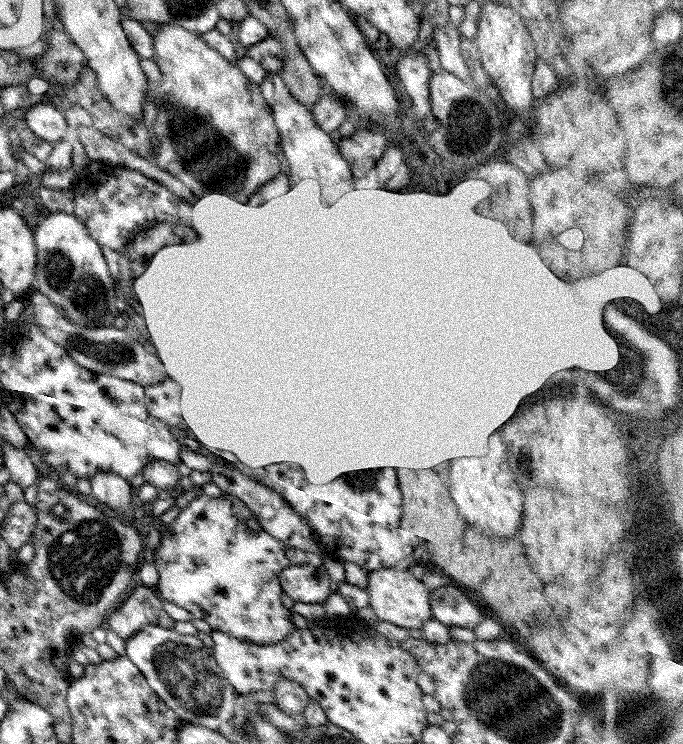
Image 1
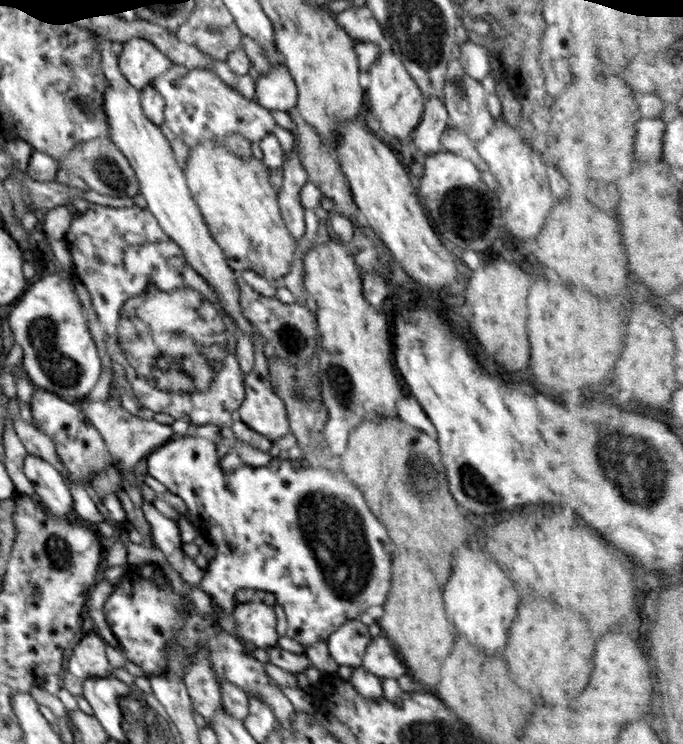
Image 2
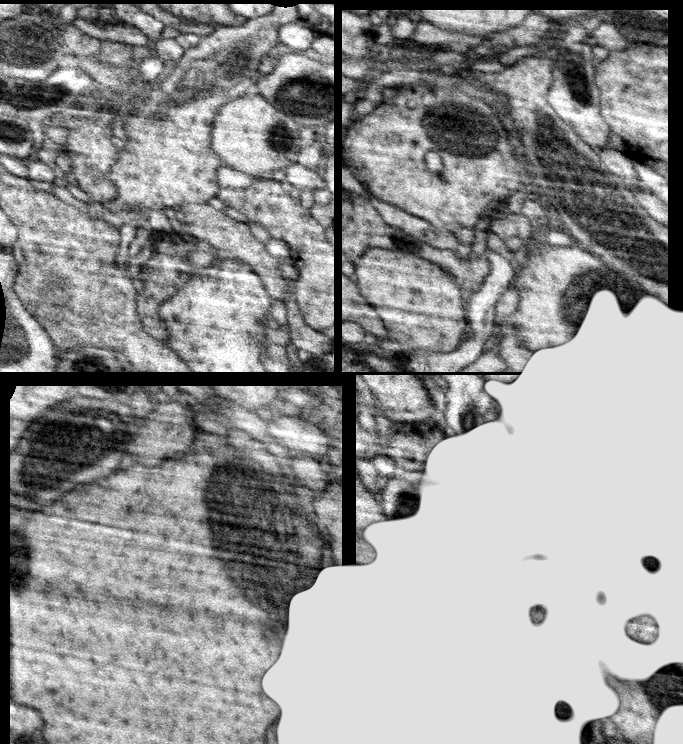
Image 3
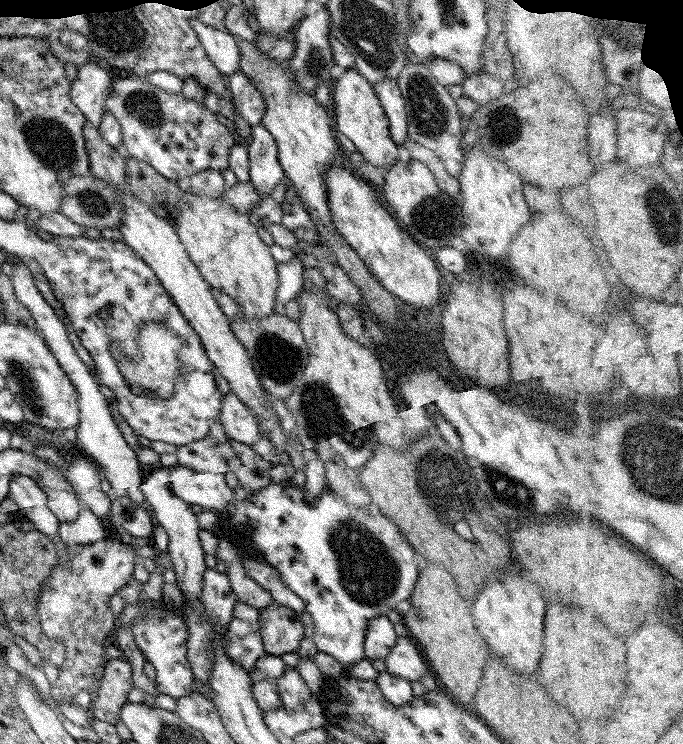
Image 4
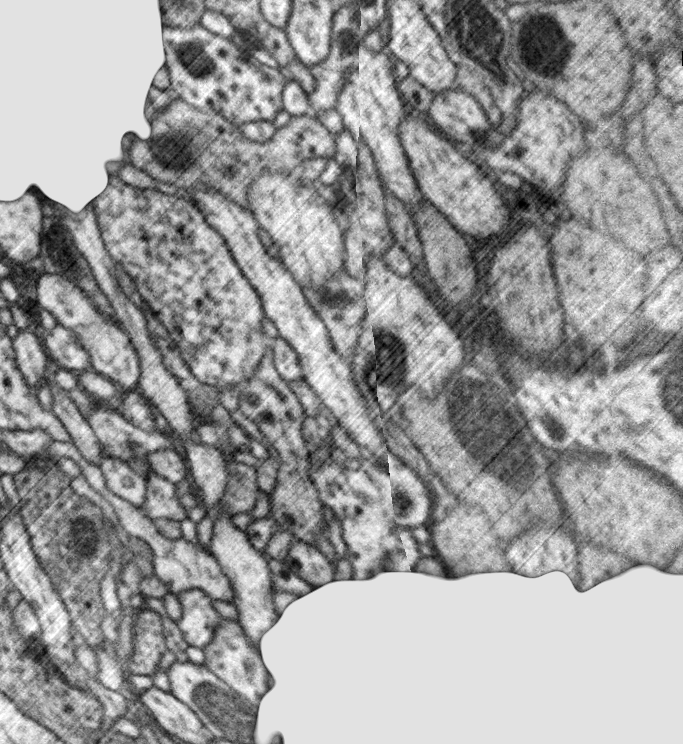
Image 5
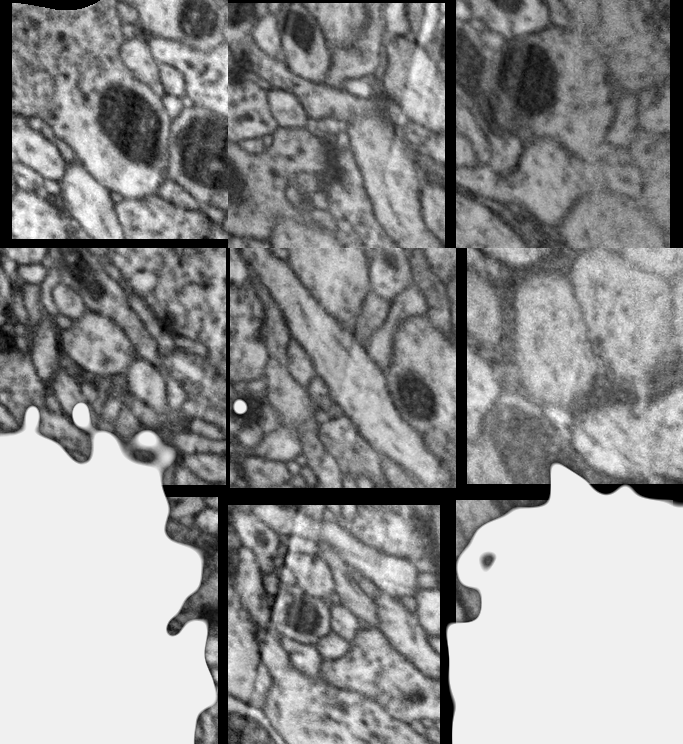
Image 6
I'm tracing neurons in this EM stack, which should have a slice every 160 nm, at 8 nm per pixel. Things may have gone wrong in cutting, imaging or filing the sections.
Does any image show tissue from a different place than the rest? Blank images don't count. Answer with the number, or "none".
3

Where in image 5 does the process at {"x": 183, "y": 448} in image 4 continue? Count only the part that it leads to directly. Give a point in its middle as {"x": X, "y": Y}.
{"x": 266, "y": 399}

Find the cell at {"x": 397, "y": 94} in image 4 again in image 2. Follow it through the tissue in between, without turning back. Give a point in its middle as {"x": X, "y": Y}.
{"x": 427, "y": 139}

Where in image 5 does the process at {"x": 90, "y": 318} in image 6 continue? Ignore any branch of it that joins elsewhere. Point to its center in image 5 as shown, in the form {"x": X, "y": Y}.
{"x": 62, "y": 344}

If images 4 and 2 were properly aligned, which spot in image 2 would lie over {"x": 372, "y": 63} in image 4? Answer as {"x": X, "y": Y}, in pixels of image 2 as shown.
{"x": 416, "y": 61}

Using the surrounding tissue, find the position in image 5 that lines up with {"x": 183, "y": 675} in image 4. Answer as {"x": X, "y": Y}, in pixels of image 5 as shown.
{"x": 216, "y": 623}

